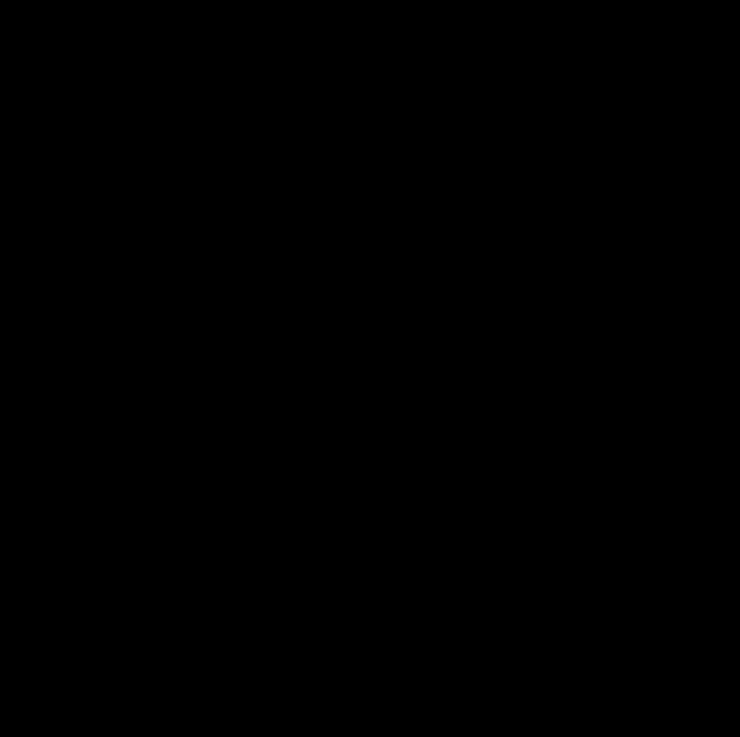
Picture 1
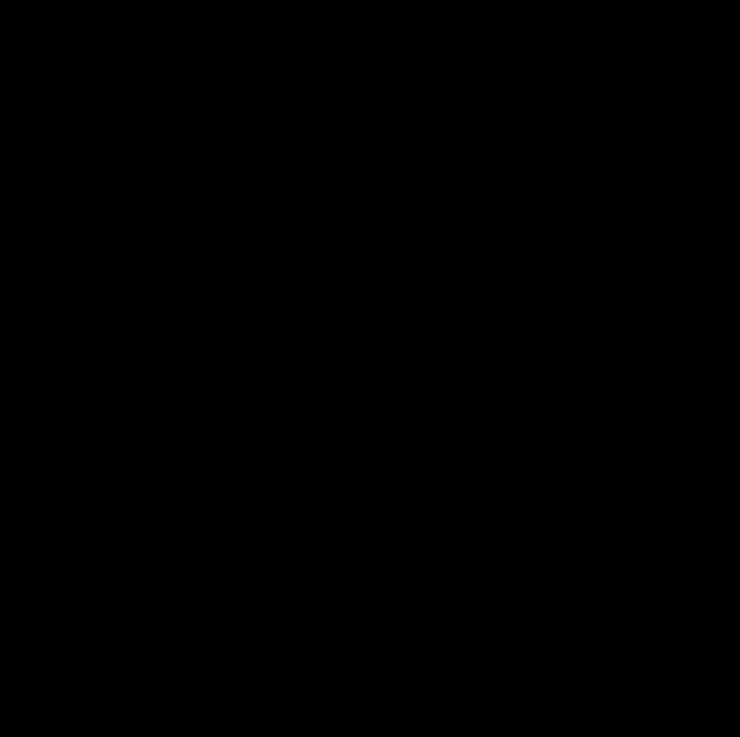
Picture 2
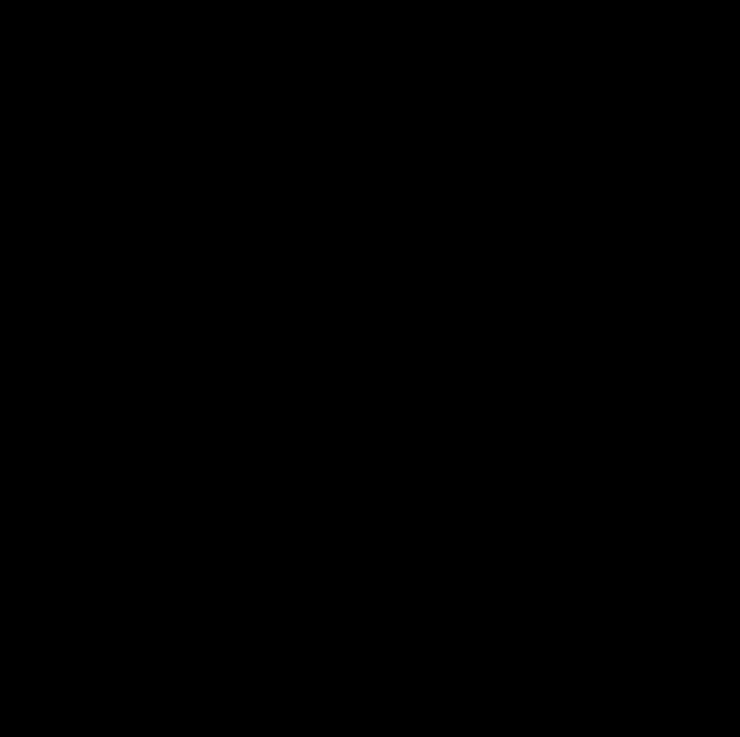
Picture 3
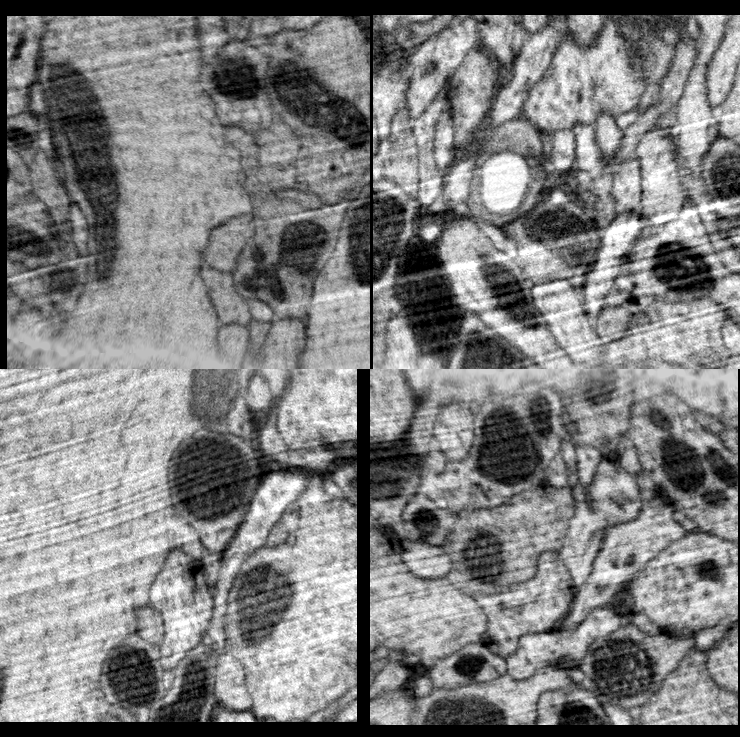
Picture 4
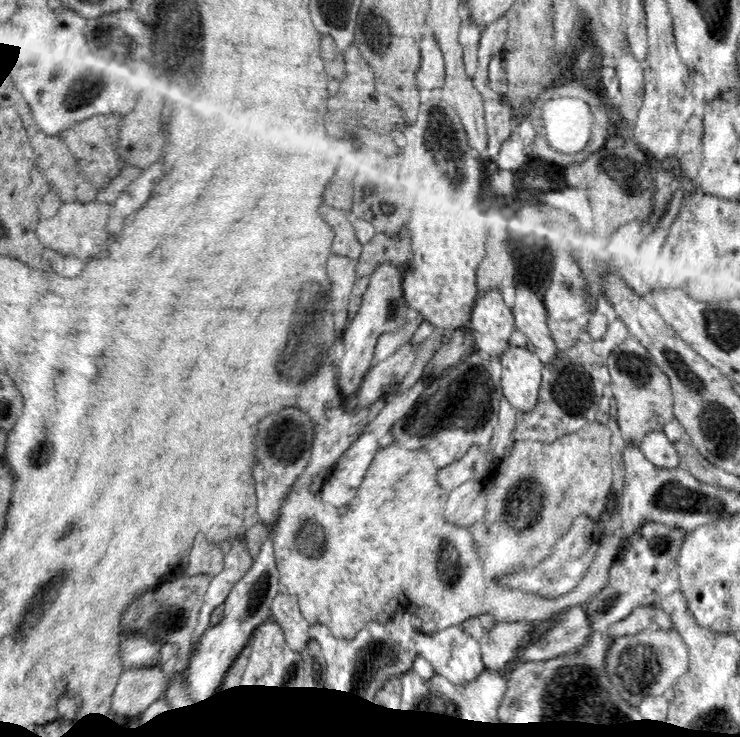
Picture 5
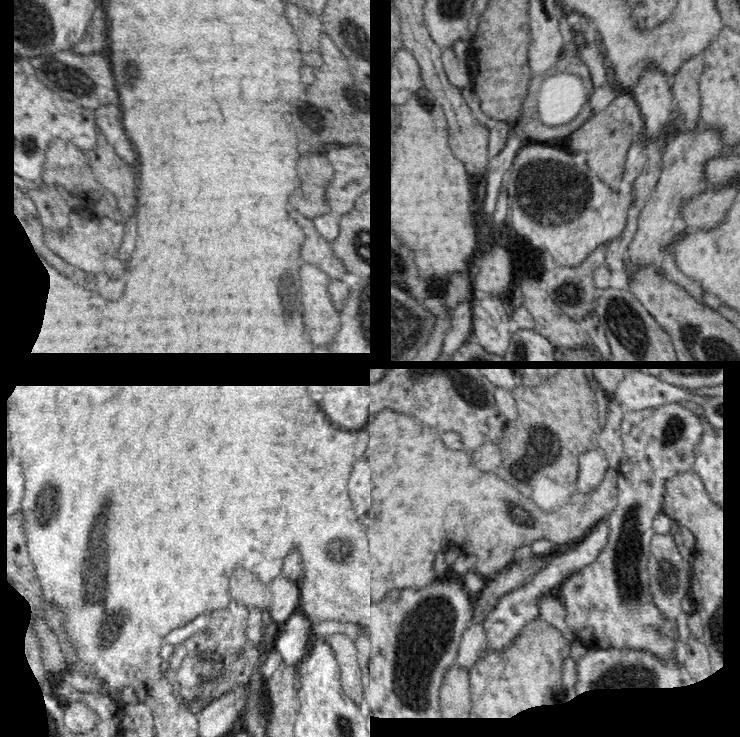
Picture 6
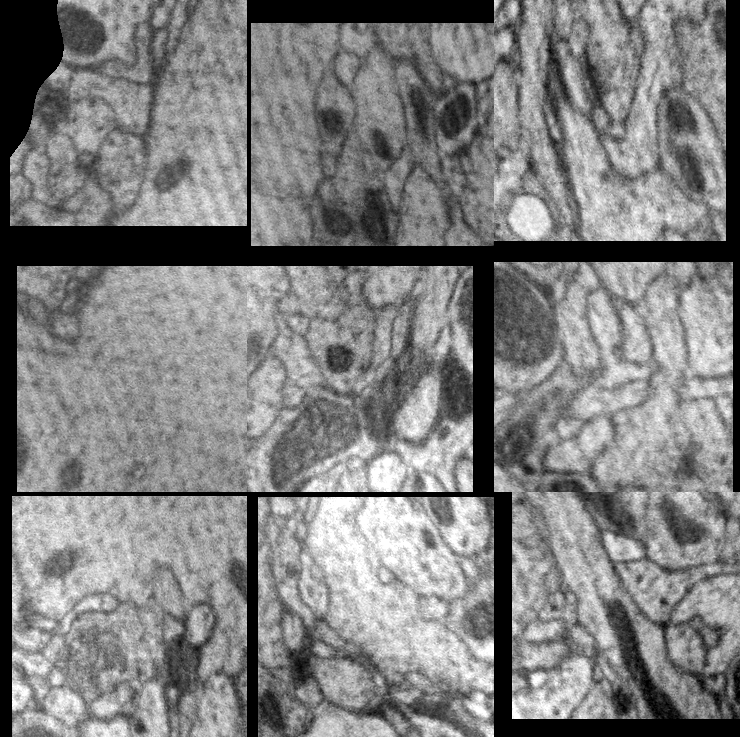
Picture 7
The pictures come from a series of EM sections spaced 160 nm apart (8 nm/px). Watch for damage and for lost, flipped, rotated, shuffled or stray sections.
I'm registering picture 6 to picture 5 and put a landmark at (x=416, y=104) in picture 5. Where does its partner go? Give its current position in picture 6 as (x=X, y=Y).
(x=400, y=100)

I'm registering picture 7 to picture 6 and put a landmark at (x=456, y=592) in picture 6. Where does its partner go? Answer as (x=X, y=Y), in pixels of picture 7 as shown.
(x=387, y=712)

